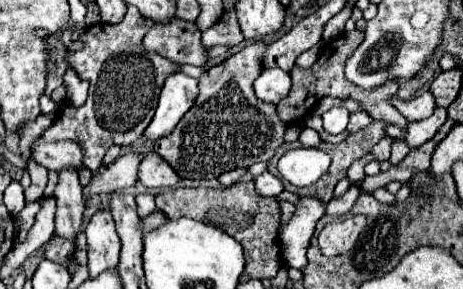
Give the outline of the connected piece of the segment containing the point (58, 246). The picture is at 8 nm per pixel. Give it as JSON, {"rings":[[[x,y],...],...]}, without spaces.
{"rings":[[[54,235],[48,243],[44,243],[44,259],[60,263],[60,265],[66,265],[72,249],[74,249],[74,245],[70,241]]]}

